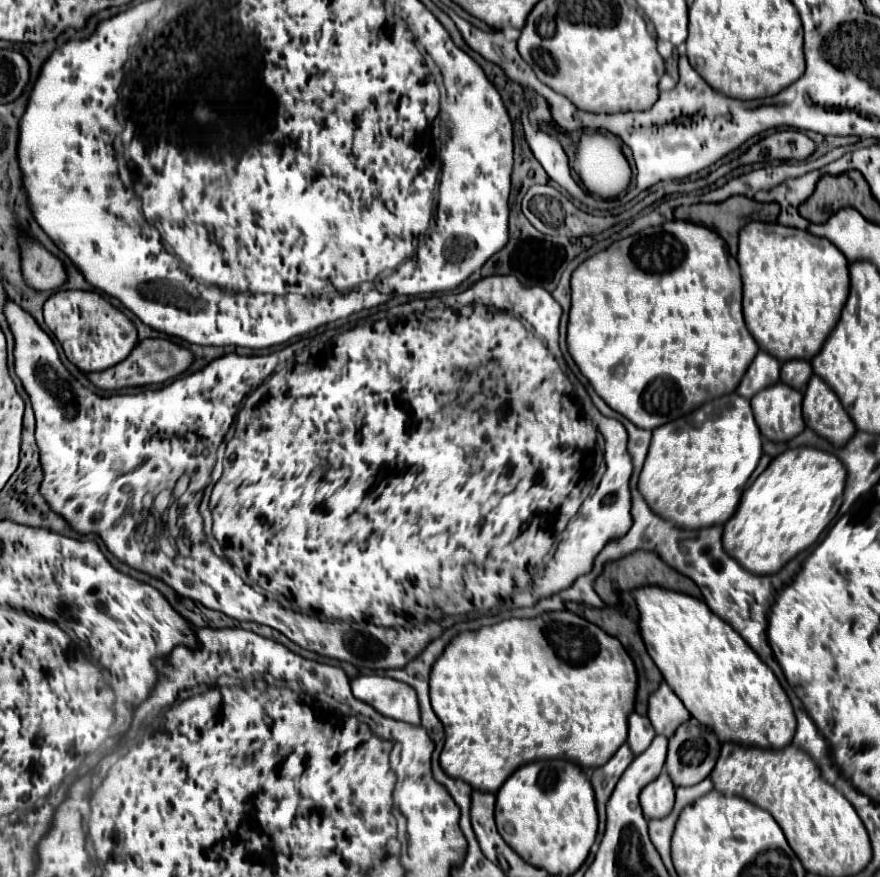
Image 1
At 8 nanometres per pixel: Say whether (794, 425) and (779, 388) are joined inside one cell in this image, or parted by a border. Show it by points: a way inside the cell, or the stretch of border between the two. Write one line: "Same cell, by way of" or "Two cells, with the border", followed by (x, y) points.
Same cell, by way of (789, 426)

